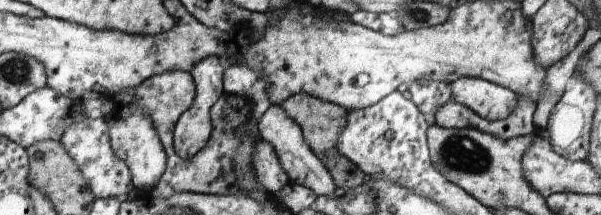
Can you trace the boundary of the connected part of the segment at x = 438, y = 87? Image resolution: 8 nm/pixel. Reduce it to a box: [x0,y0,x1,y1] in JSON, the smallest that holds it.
[407,80,452,125]

